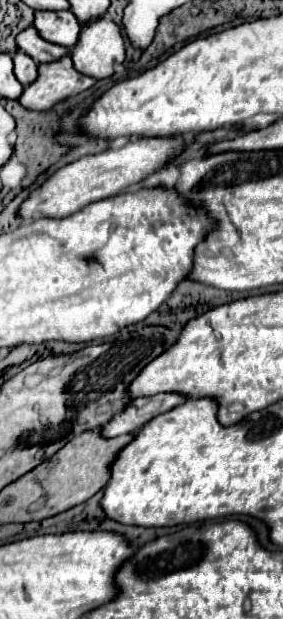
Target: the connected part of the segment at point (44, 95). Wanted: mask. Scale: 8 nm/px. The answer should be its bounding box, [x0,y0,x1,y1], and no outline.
[18,56,96,110]

